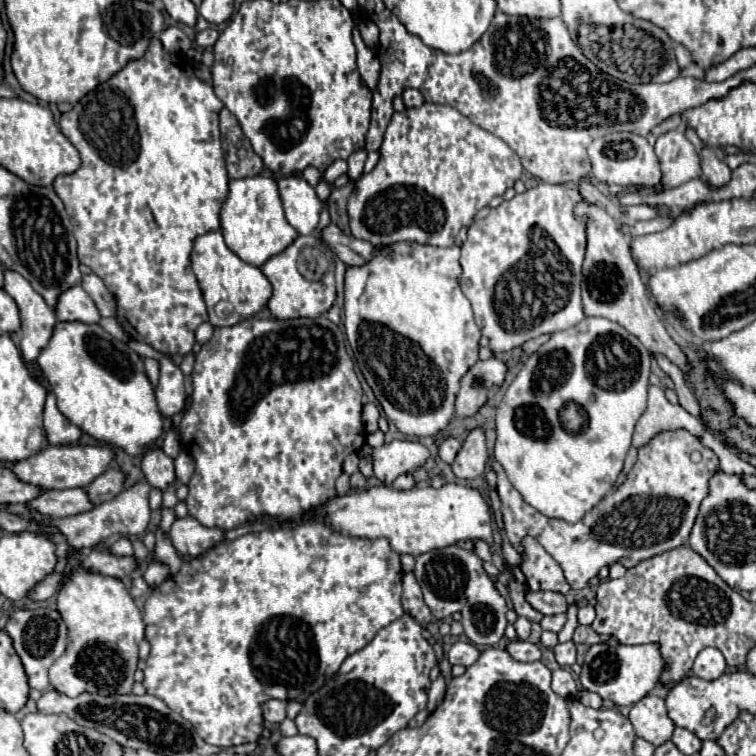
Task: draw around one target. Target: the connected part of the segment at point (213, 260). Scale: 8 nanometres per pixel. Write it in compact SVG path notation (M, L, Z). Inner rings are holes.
M213 230L195 238L193 250L191 250L191 268L199 280L199 286L209 310L209 322L213 326L233 326L267 306L267 300L271 296L269 280L259 268L249 266L237 254L233 254L223 242L223 234L219 230ZM221 300L233 304L233 314L227 318L219 318L215 314L215 304Z

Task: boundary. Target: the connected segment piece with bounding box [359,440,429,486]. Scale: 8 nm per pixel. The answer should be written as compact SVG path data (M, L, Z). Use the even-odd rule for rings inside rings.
M393 440L391 444L383 444L381 448L371 448L365 444L359 450L359 456L369 456L373 462L373 474L385 486L405 472L413 472L415 468L423 466L429 458L429 450L419 442L407 440Z

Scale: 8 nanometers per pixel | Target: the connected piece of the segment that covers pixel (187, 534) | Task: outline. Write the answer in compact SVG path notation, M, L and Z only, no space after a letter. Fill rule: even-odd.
M185 516L185 518L175 518L171 530L169 530L169 538L173 542L173 546L177 548L179 554L191 554L191 556L199 556L205 550L213 548L219 540L223 540L225 530L221 528L207 528L203 524L199 524L193 516Z

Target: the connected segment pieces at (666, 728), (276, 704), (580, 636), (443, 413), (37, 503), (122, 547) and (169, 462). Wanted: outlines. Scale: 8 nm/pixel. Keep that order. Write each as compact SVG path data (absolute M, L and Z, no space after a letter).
M645 696L637 704L633 704L629 720L635 728L635 734L645 738L653 746L671 740L675 730L673 720L667 716L665 700L659 696Z
M267 700L263 704L263 718L281 724L285 718L285 704L287 704L285 700Z
M577 626L575 636L573 636L575 644L589 644L591 646L591 644L595 644L599 640L601 640L601 636L591 626Z
M395 242L389 246L375 246L375 256L363 264L363 266L347 266L345 272L345 334L349 340L349 346L355 354L357 366L363 372L367 384L375 392L375 398L379 400L387 420L391 420L399 432L407 436L435 436L437 432L445 430L449 420L455 414L455 396L459 392L459 380L461 376L477 362L479 354L479 338L481 330L473 320L473 310L469 300L459 288L459 276L461 276L461 264L459 264L459 248L435 248L429 244L415 244L415 242Z
M71 488L71 490L47 490L39 498L35 498L29 506L31 510L43 516L63 518L89 512L95 504L91 504L85 488Z
M119 538L113 546L111 546L111 552L117 554L117 556L131 556L133 554L133 546L129 542L129 538Z
M147 448L141 458L141 470L147 478L147 482L153 488L165 490L167 484L175 480L175 468L173 458L169 458L161 448Z

